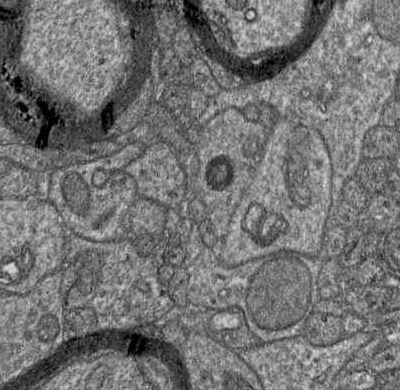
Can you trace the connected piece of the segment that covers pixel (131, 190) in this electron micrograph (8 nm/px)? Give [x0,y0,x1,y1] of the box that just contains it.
[36,142,146,242]

